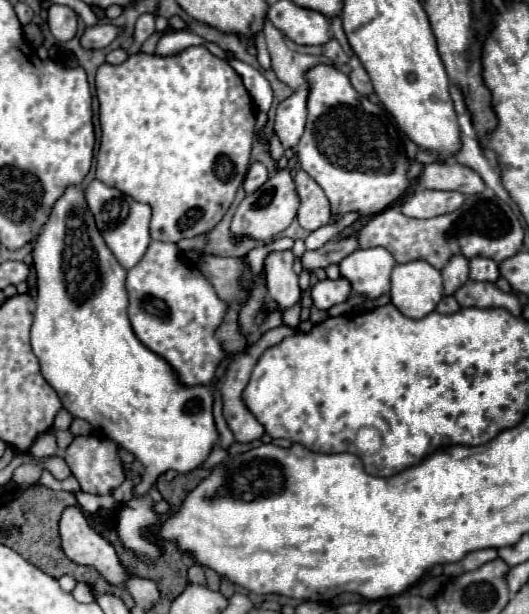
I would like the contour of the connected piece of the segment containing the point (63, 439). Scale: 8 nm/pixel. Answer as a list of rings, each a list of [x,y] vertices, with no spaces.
[[[50,427],[48,433],[52,433],[56,437],[56,443],[58,443],[58,453],[62,453],[74,439],[74,435],[70,431],[62,431],[62,429],[56,429],[56,427]]]

